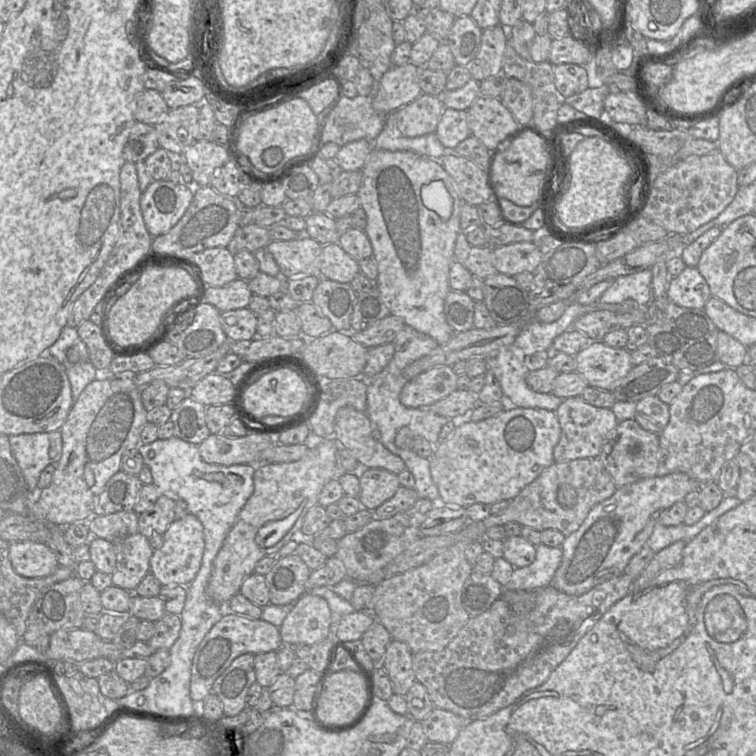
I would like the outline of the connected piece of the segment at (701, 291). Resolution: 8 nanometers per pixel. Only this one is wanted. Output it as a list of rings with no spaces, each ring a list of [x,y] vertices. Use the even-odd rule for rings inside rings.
[[[686,266],[679,275],[671,277],[666,296],[678,306],[703,309],[712,295],[697,267]]]

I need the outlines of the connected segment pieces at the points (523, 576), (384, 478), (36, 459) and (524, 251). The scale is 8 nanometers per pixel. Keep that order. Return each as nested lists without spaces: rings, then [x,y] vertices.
[[[543,543],[536,546],[534,561],[525,567],[515,568],[504,590],[536,591],[550,585],[558,569],[563,552],[561,546],[550,547]]]
[[[360,468],[358,471],[362,508],[374,511],[394,496],[400,487],[398,474],[385,469]]]
[[[61,431],[10,435],[9,442],[30,491],[37,494],[41,472],[47,465],[57,464],[62,457]]]
[[[516,242],[493,248],[492,264],[499,273],[515,276],[521,272],[533,272],[542,258],[541,249],[534,242]]]

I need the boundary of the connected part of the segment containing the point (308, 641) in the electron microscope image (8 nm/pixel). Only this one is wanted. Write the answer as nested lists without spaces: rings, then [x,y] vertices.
[[[309,591],[293,604],[280,630],[284,645],[314,645],[330,637],[331,611],[328,602]]]

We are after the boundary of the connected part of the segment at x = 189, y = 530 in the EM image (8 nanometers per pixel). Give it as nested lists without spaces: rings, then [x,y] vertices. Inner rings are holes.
[[[189,513],[175,519],[163,534],[163,544],[150,558],[150,572],[162,586],[188,586],[196,577],[204,554],[204,528],[200,520]]]

